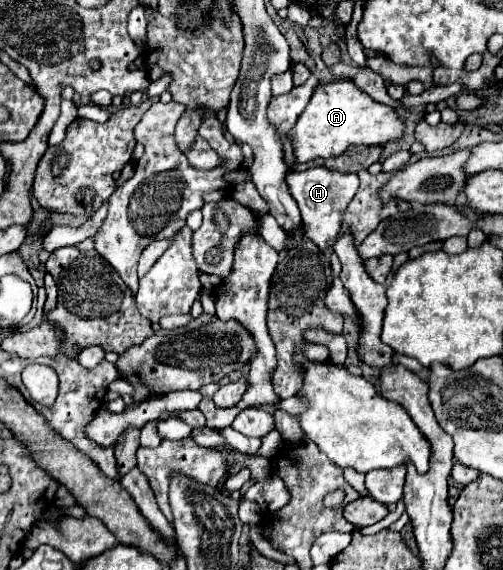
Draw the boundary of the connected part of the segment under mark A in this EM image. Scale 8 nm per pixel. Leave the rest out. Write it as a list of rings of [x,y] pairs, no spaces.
[[[338,79],[322,83],[302,115],[298,117],[290,137],[294,141],[294,155],[298,163],[306,163],[316,157],[338,157],[350,145],[388,145],[404,137],[406,123],[396,111],[384,103],[374,101],[368,93],[360,91],[350,79]]]

